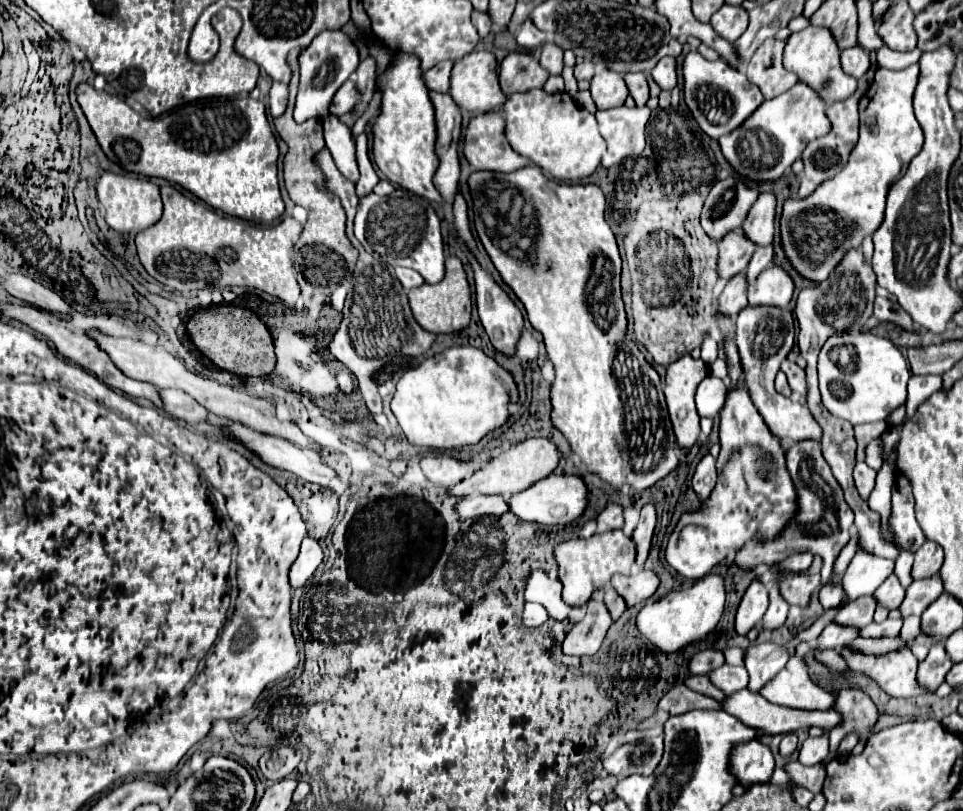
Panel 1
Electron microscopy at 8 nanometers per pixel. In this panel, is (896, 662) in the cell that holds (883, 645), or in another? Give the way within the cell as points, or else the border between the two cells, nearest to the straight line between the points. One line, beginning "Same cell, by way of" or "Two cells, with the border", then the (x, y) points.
Two cells, with the border (847, 647), (850, 648), (853, 652), (860, 652), (863, 656), (884, 656), (885, 654), (891, 652), (901, 652), (901, 650), (907, 648)

